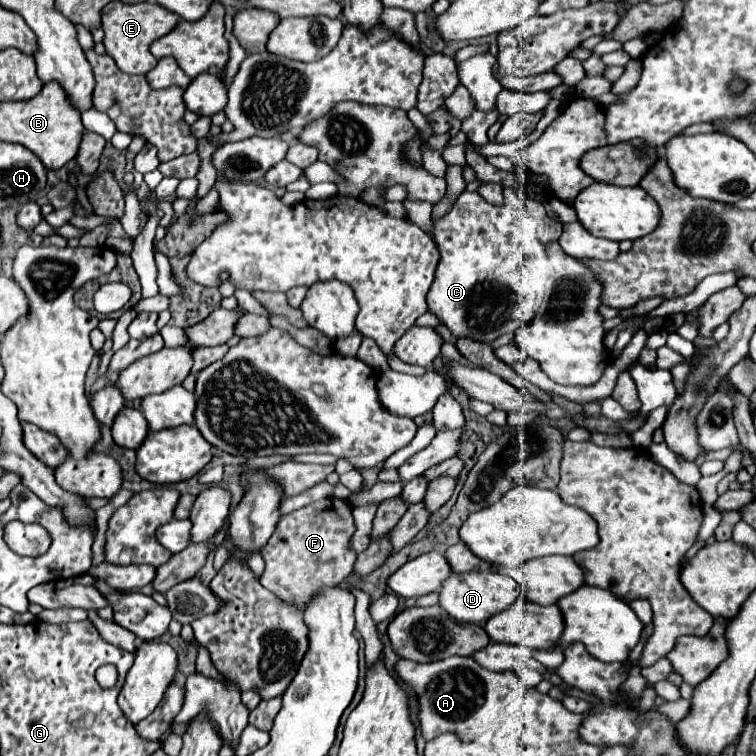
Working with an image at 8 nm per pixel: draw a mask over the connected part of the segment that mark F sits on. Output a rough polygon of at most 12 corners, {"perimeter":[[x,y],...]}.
{"perimeter":[[351,506],[295,510],[261,548],[261,584],[303,604],[349,578]]}

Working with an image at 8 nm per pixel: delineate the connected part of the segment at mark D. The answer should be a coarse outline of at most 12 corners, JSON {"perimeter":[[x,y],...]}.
{"perimeter":[[499,572],[451,574],[439,606],[483,624],[523,588]]}

